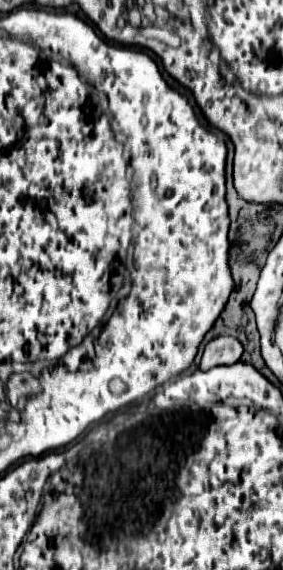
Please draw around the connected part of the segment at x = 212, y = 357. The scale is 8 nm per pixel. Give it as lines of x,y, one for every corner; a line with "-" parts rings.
220,335
220,337
214,337
212,341
206,343
200,369
208,371
218,365
232,365
232,363
240,361
240,357
242,357
240,341
230,335

